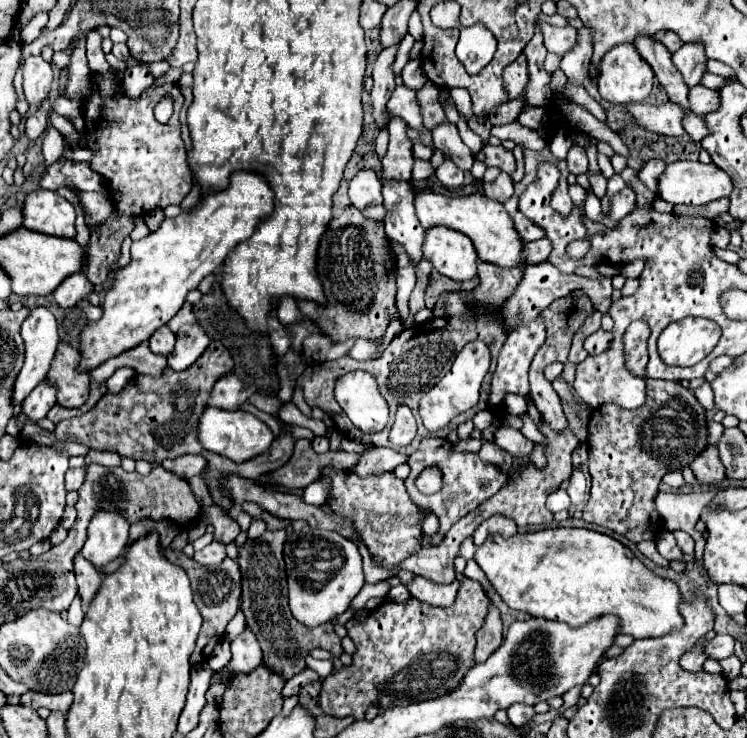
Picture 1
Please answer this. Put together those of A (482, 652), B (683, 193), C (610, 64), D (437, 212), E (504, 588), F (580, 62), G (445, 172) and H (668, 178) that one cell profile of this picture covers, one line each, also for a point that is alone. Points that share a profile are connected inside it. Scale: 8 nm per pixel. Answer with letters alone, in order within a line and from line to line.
A
B H
C
D
E
F
G

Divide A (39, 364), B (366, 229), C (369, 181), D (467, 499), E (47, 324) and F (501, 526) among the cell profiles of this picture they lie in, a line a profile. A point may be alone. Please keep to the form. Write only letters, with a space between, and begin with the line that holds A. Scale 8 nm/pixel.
A E
B
C
D
F

